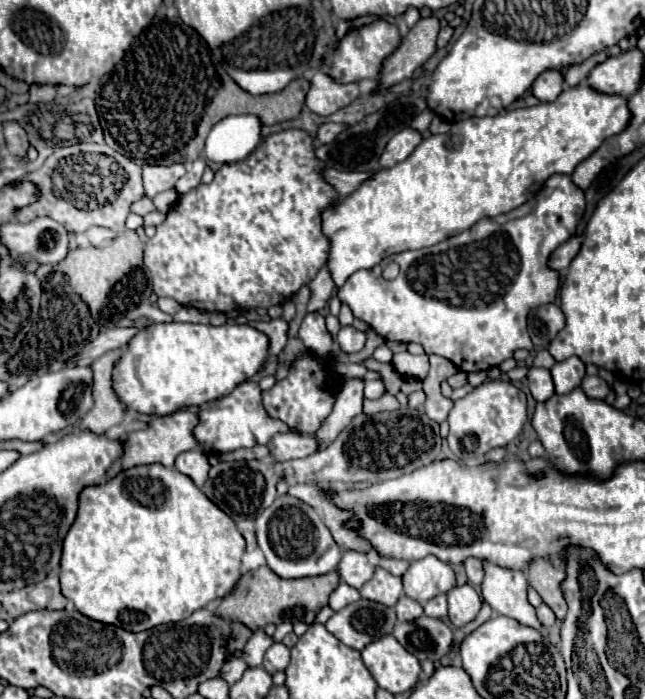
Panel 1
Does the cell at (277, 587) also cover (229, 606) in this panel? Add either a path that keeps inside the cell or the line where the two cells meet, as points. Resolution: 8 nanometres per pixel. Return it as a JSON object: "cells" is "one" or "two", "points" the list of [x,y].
{"cells":"one","points":[[253,599]]}

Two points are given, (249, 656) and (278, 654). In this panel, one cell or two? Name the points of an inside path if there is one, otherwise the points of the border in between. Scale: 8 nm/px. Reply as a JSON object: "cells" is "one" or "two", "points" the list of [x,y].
{"cells":"two","points":[[262,666],[265,652],[275,643]]}

